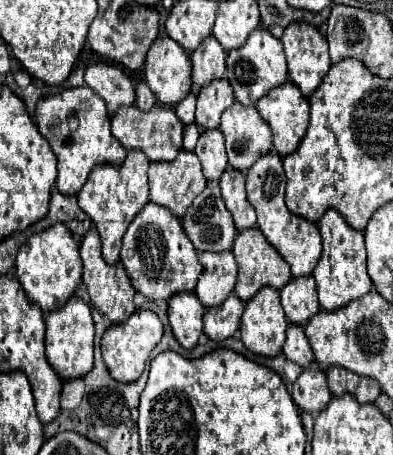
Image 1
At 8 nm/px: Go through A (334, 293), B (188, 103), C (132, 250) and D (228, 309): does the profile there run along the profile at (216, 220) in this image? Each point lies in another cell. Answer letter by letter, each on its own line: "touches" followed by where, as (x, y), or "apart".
A: apart
B: apart
C: touches (187, 235)
D: apart

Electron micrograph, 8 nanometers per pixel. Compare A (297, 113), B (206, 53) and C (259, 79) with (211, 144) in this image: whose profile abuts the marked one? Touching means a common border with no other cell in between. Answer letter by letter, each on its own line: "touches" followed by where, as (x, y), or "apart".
A: apart
B: apart
C: apart

